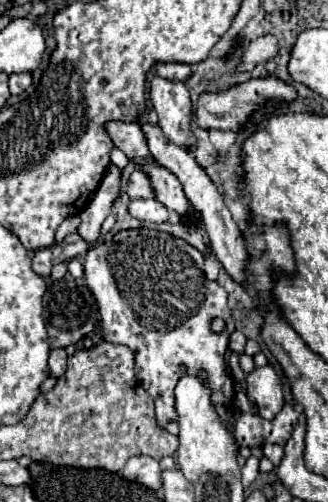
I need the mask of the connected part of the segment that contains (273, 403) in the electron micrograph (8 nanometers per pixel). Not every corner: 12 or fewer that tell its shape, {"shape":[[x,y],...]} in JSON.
{"shape":[[270,365],[248,373],[246,389],[258,415],[284,407],[282,385]]}

